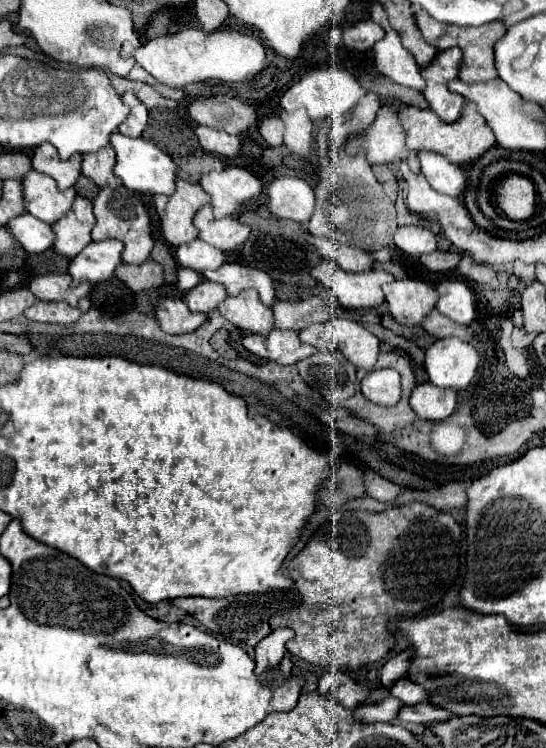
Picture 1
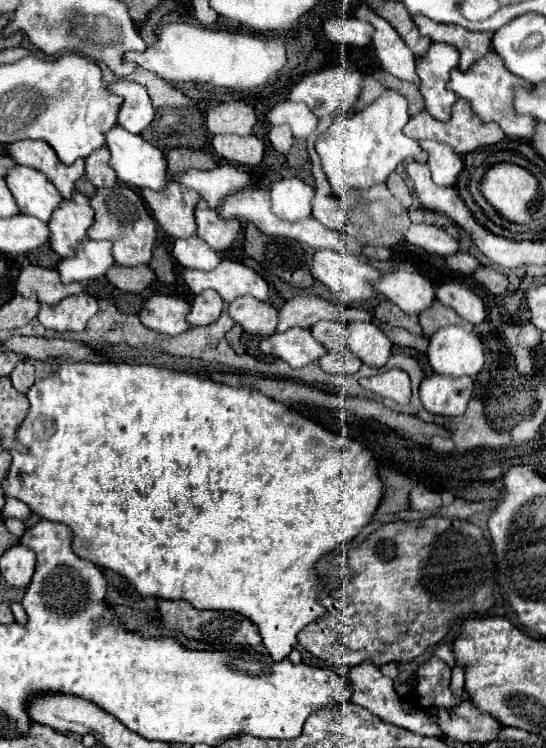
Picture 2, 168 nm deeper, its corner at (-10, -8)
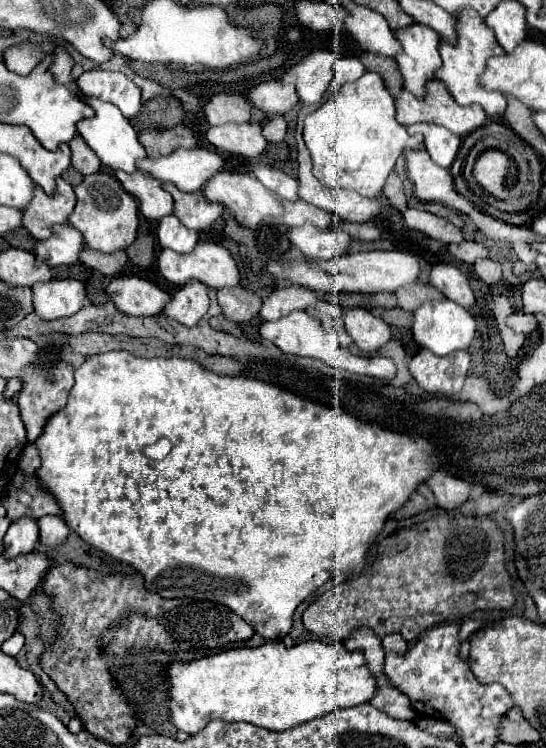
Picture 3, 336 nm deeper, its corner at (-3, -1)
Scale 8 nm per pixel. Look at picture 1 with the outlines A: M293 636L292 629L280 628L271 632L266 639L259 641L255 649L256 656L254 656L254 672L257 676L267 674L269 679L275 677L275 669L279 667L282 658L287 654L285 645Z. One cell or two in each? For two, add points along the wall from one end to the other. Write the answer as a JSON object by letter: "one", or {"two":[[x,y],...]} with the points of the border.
{"A":"one"}

